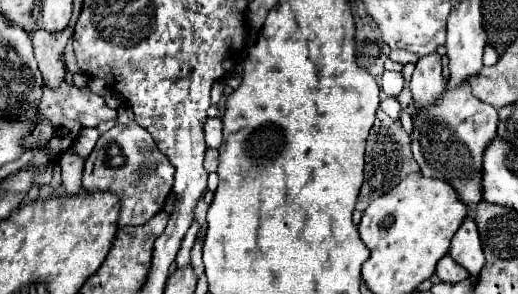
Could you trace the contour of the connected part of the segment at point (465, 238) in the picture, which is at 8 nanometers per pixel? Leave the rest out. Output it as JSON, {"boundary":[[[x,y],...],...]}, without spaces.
{"boundary":[[[466,218],[464,224],[458,228],[458,234],[452,238],[448,256],[458,262],[462,268],[468,270],[468,274],[478,276],[484,266],[484,254],[480,236],[476,230],[476,222],[472,218]]]}

